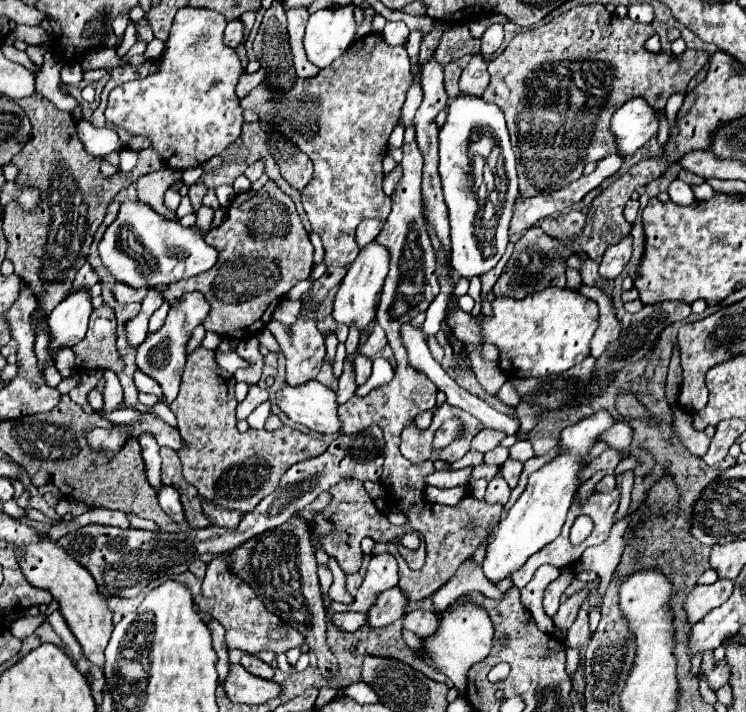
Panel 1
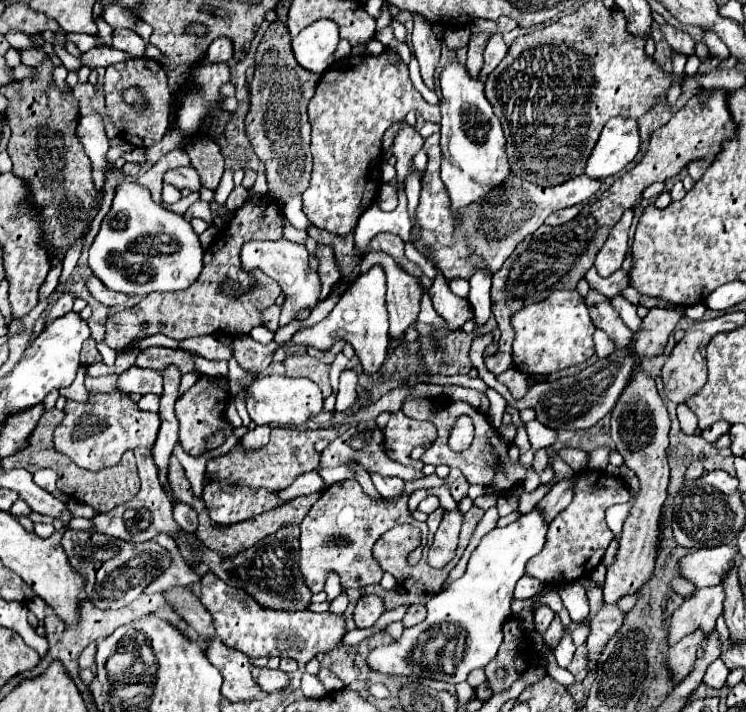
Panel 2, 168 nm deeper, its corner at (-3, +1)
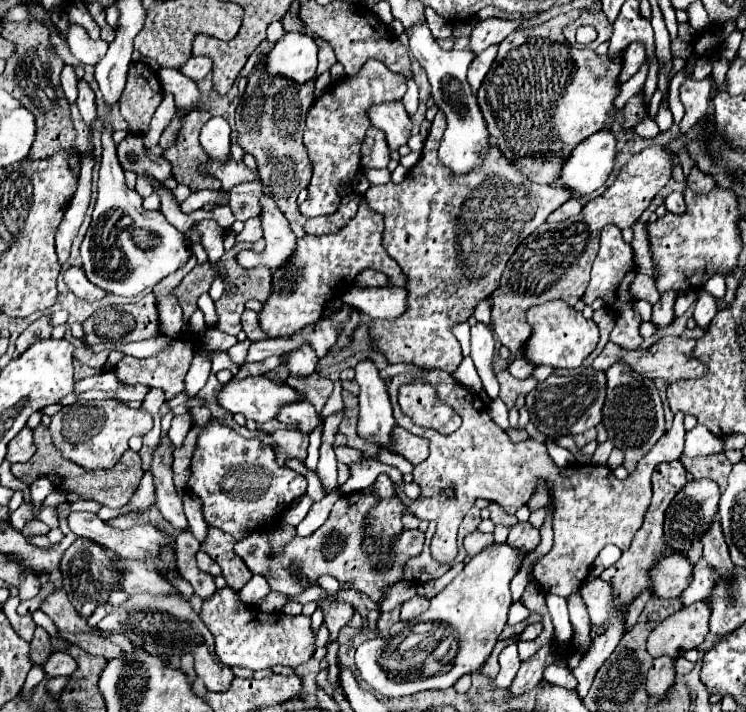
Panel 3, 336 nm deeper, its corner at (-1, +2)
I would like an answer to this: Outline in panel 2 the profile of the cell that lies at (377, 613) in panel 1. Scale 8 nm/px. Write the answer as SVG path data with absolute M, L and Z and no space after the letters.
M363 595L355 607L357 627L371 627L385 611L385 601L379 595Z

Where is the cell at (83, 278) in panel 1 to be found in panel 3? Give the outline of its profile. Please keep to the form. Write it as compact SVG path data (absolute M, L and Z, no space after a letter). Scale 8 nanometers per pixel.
M43 316L39 320L35 320L33 324L29 324L25 328L25 332L17 338L17 356L23 354L31 344L35 344L37 340L45 340L51 336L53 326L49 324L49 316Z

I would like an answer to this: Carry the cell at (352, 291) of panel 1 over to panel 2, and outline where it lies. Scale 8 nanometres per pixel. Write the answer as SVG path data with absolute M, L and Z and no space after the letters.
M373 265L367 273L361 273L349 285L349 289L341 295L339 303L333 307L333 311L321 323L295 333L291 343L317 347L317 349L325 351L335 341L343 339L353 345L355 353L359 355L359 359L363 363L363 369L367 373L375 373L381 367L381 363L385 361L387 349L389 349L389 335L387 335L389 313L387 313L387 305L385 305L385 291L387 291L385 289L385 271L381 265Z

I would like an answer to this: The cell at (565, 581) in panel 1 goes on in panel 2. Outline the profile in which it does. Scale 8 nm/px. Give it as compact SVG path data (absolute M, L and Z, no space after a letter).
M539 605L535 609L535 629L543 635L547 631L547 627L549 627L549 623L551 623L553 617L555 617L553 609L549 609L547 605Z

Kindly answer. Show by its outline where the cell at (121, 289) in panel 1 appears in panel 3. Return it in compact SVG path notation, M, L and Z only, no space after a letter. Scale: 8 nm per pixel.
M77 266L67 268L63 280L65 280L67 288L69 288L75 296L79 296L79 298L85 298L85 300L101 300L101 298L105 296L105 292L103 292L101 288L97 288L95 284L91 284L91 282L87 280L85 272L81 272L81 268L77 268Z

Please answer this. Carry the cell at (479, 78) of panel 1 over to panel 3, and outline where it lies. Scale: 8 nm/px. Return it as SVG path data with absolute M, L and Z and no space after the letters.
M529 16L517 18L517 20L505 20L505 18L487 18L475 24L471 32L471 50L475 54L483 52L491 44L503 42L523 20L529 20Z

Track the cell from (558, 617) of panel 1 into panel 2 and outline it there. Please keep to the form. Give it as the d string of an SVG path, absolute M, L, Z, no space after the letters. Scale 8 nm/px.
M555 617L555 619L551 621L551 625L549 625L549 629L545 631L543 639L547 641L547 645L549 645L549 647L555 647L555 645L559 643L559 639L563 637L563 631L565 631L565 627L563 627L561 619L559 619L559 617Z

